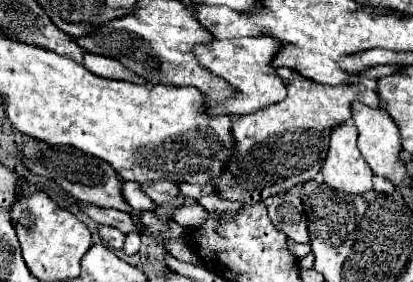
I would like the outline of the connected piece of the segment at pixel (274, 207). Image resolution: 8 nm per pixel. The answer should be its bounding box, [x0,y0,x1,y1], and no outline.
[267,193,309,243]

